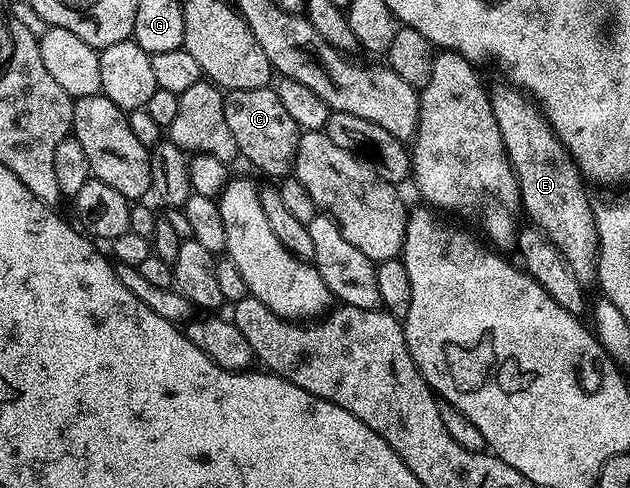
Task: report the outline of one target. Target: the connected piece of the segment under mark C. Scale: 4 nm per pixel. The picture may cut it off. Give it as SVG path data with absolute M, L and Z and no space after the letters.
M275 87L259 88L258 90L234 90L228 92L224 97L226 106L226 122L230 126L230 131L234 133L234 142L238 142L238 150L243 159L248 159L260 172L265 172L268 176L283 178L293 171L296 163L296 151L300 141L301 129L290 118L290 114L282 106L282 101L278 99Z

